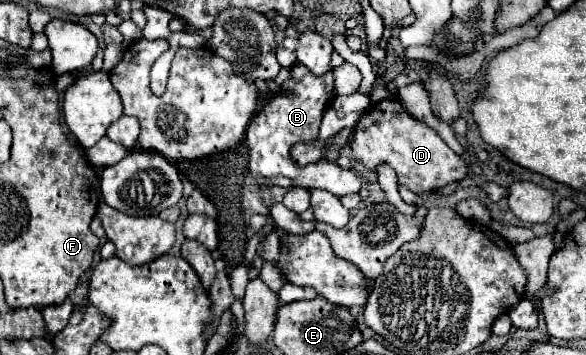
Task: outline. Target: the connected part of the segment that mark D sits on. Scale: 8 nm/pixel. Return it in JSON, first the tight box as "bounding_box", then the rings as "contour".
{"bounding_box":[349,97,467,195],"contour":[[[399,97],[373,103],[363,113],[363,117],[353,129],[349,149],[353,157],[371,171],[377,171],[381,163],[389,165],[397,173],[399,185],[411,189],[417,195],[441,189],[451,181],[461,181],[467,175],[467,163],[443,143],[435,129],[411,117]]]}

